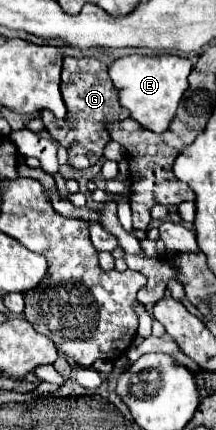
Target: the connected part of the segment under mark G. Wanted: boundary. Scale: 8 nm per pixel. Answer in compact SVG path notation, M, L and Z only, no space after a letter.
M65 58L61 74L61 94L67 106L67 116L59 120L51 116L51 112L41 112L39 118L51 138L67 148L67 164L75 170L83 170L93 166L103 156L103 148L111 140L105 126L117 120L125 120L129 112L119 104L119 96L109 80L107 66L97 58Z

